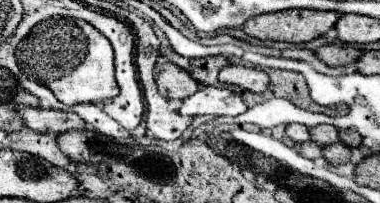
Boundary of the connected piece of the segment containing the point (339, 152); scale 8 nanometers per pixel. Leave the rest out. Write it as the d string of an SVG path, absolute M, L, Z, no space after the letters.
M342 141L332 143L328 147L324 147L324 157L328 163L332 165L342 165L350 161L350 147L346 147Z

